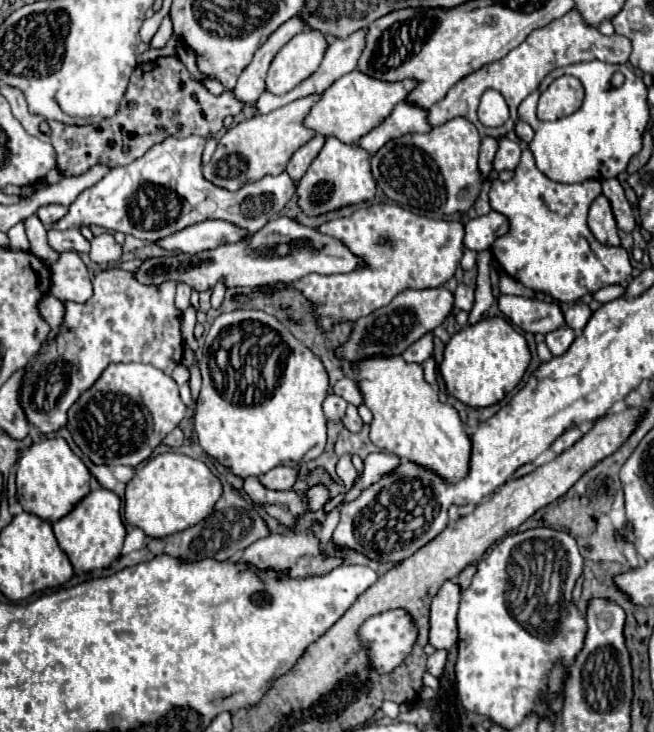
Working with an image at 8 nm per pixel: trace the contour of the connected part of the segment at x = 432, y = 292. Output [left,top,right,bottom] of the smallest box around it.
[340,287,454,363]

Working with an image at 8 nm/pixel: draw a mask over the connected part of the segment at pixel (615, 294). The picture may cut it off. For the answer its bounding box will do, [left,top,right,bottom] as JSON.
[594,285,626,303]

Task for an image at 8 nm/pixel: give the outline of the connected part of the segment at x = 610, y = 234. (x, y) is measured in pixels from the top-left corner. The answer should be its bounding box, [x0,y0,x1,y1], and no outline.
[588,195,620,245]

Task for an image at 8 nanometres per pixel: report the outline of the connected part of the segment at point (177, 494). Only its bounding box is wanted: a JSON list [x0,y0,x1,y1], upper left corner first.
[124,451,220,537]

